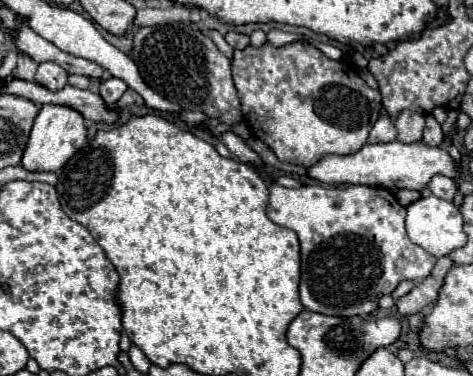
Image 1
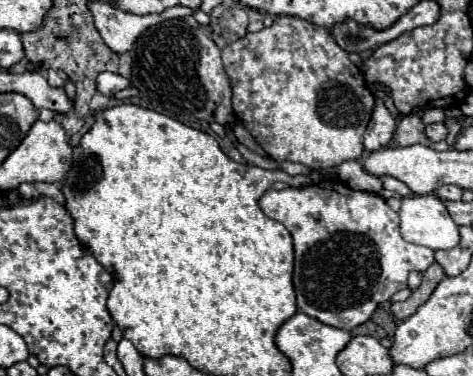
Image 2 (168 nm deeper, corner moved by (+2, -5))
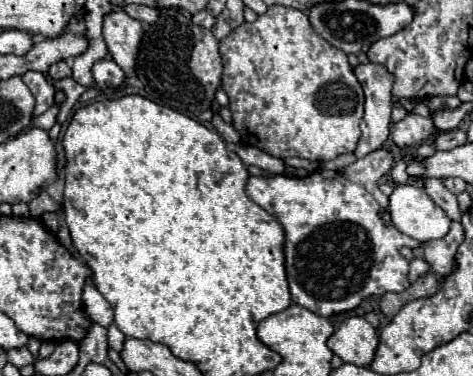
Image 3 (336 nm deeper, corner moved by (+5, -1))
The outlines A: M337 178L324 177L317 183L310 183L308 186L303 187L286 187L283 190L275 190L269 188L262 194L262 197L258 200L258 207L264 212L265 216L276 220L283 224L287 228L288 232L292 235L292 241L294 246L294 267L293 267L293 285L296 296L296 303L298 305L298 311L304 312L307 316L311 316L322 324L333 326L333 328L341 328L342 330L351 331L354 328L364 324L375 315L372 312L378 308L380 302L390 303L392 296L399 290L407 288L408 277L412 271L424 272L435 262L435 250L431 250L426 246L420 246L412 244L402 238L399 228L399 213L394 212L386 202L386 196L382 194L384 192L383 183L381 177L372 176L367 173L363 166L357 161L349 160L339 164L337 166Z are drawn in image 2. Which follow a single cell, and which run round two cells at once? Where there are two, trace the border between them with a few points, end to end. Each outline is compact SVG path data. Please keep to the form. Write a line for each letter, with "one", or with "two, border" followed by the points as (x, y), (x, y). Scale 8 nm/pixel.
A: two, border (337, 178), (354, 189), (381, 194)

